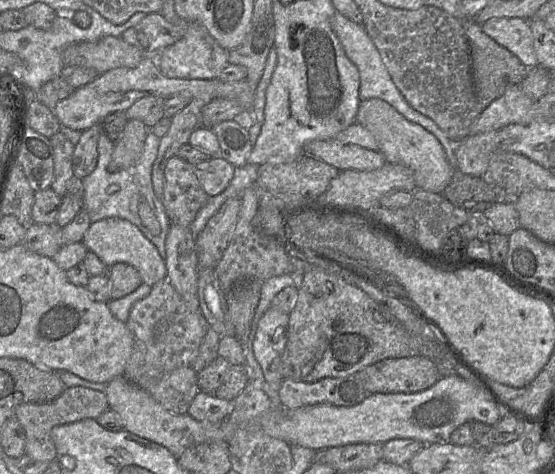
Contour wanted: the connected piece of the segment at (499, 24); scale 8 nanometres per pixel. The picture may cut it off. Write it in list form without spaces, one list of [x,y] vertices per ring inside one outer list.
[[[493,18],[481,24],[482,30],[498,44],[512,52],[527,67],[539,64],[533,47],[530,19]]]

